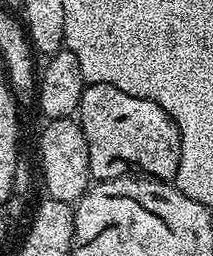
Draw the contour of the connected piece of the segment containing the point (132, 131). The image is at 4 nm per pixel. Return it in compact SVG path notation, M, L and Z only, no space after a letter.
M110 84L85 85L78 111L78 121L86 136L86 148L90 152L90 172L93 179L107 180L117 173L116 161L137 166L141 175L153 180L175 179L180 163L180 133L174 120L158 104L145 98L130 96Z

